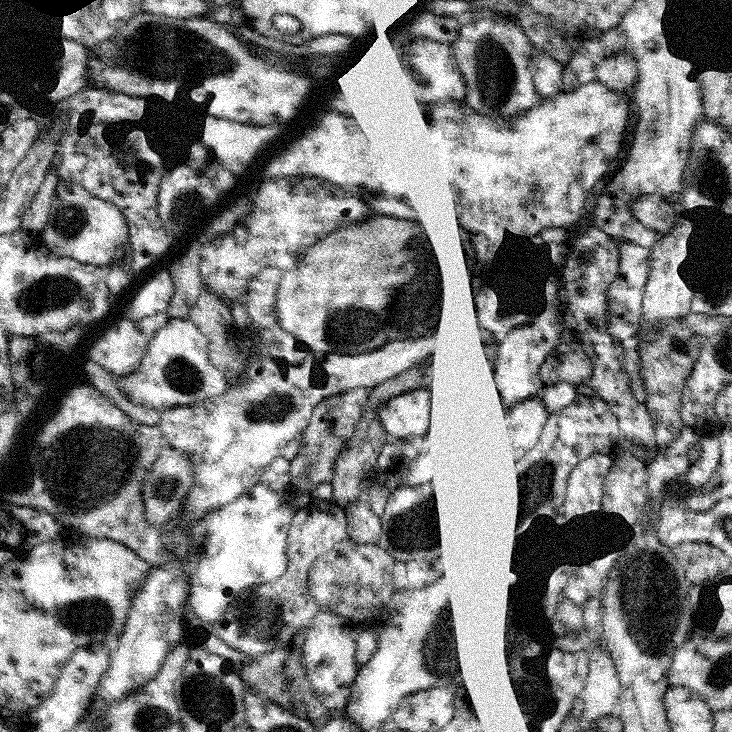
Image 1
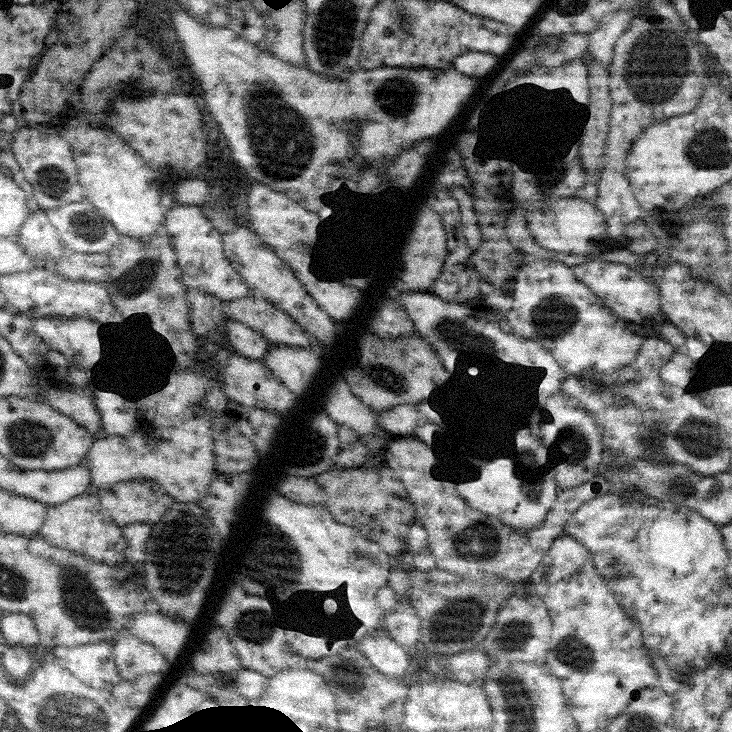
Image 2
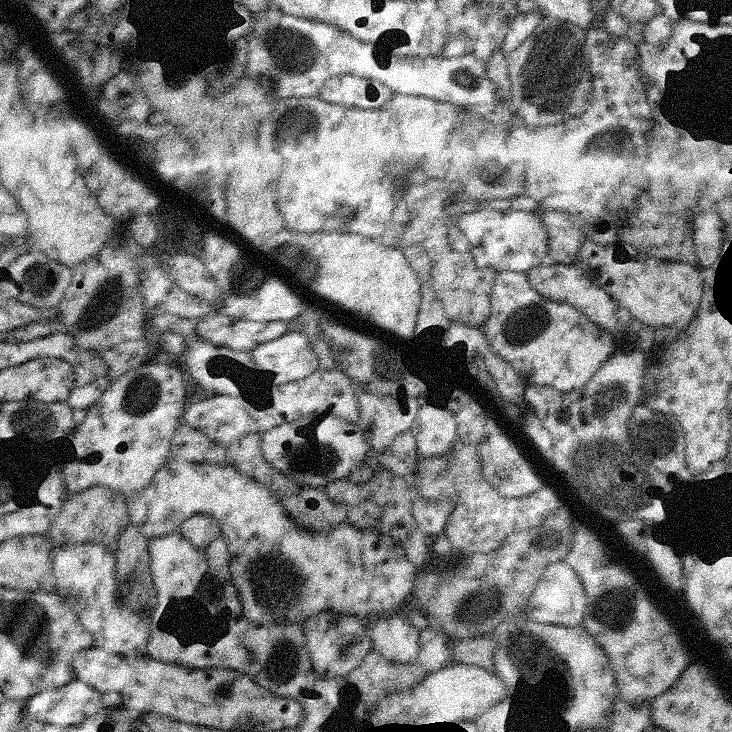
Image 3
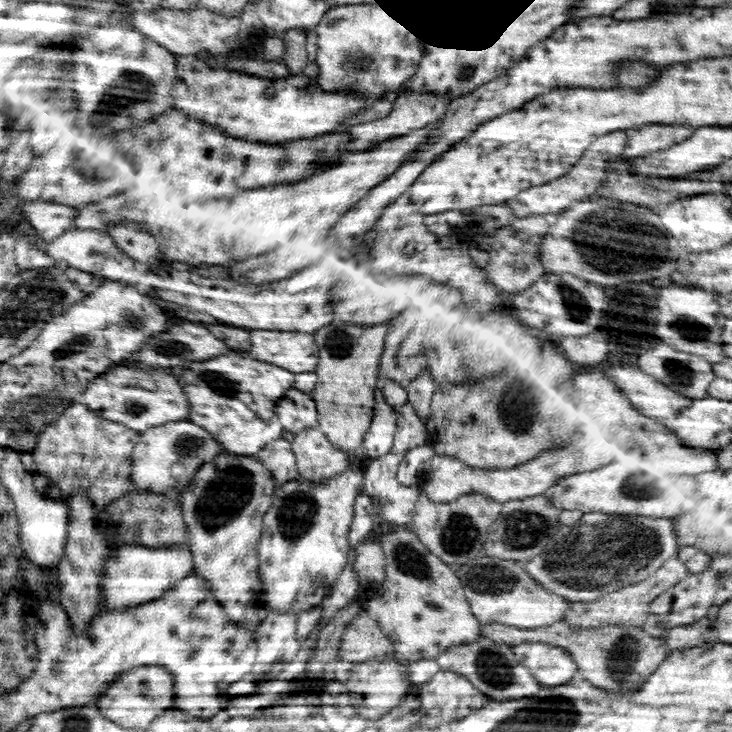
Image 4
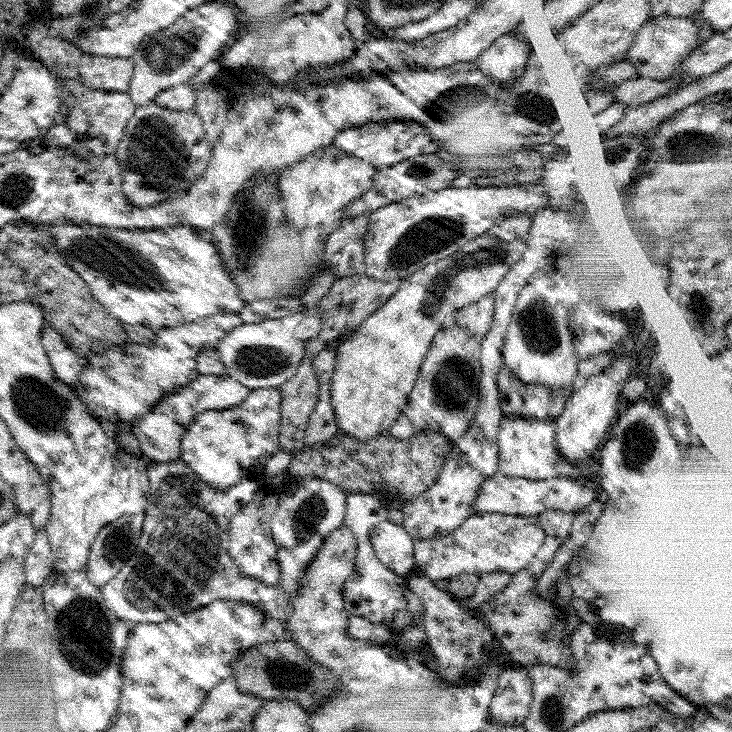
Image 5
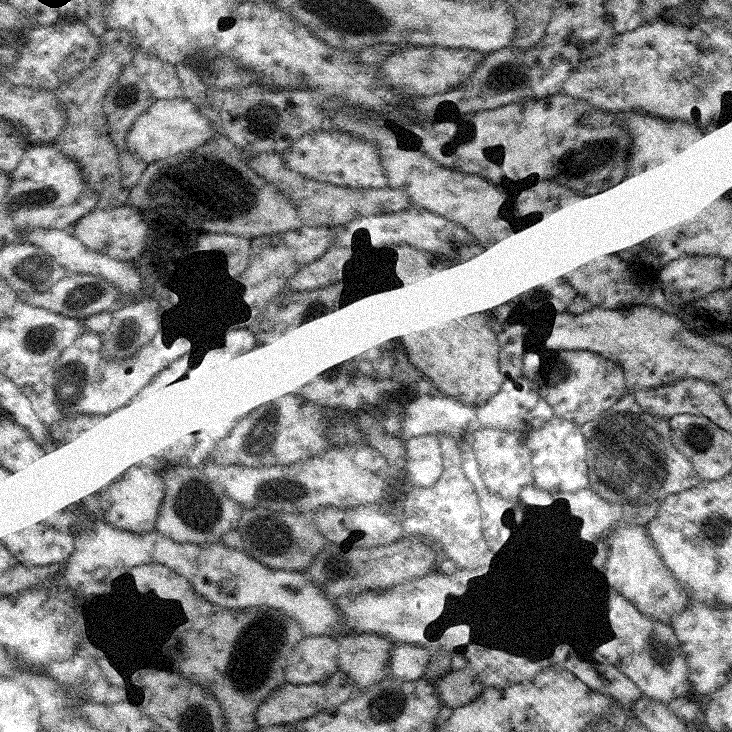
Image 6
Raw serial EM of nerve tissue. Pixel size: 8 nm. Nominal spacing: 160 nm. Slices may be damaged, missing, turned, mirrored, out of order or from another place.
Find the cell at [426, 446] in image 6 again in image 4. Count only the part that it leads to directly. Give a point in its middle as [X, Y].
[380, 437]

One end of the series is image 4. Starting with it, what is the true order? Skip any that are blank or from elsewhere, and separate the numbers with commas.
4, 6, 5, 3, 2, 1

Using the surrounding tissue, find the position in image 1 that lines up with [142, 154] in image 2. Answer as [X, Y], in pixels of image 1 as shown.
[666, 212]

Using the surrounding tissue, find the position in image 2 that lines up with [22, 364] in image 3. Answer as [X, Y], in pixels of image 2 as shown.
[71, 312]

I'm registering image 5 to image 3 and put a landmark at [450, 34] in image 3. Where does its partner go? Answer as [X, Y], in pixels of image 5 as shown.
[264, 96]

